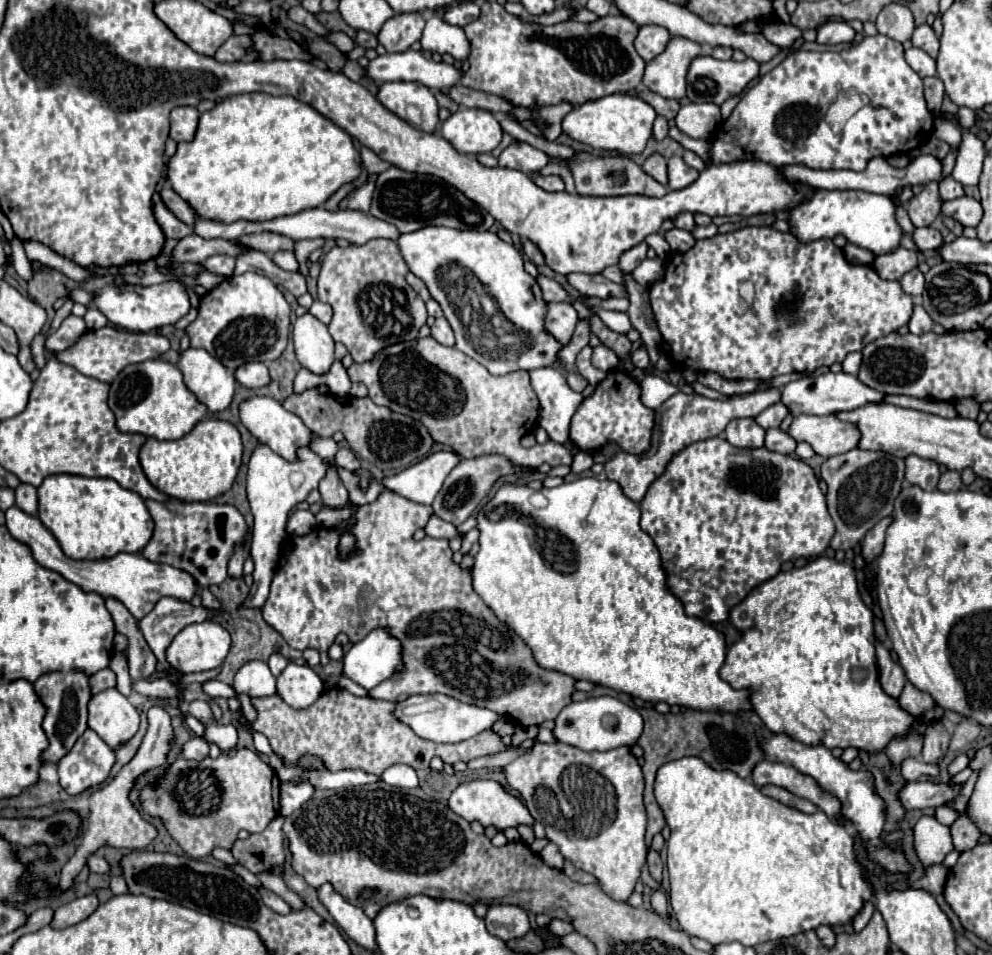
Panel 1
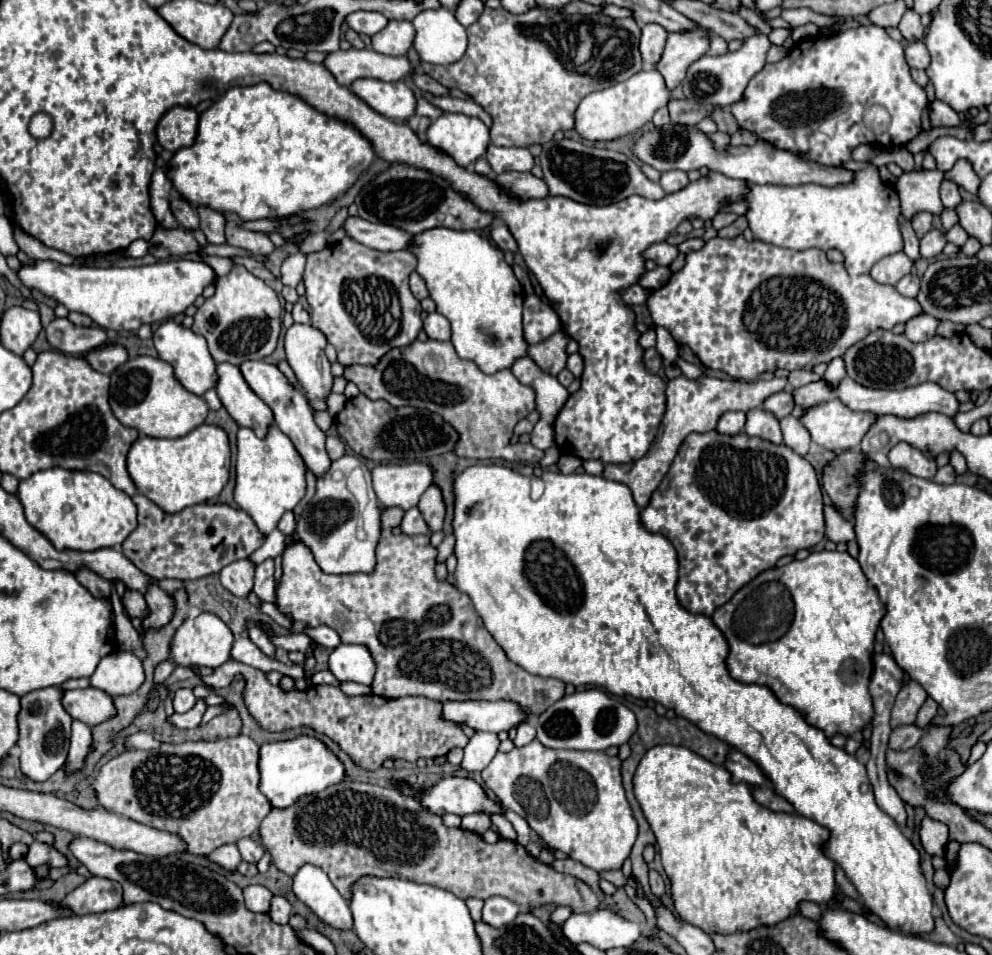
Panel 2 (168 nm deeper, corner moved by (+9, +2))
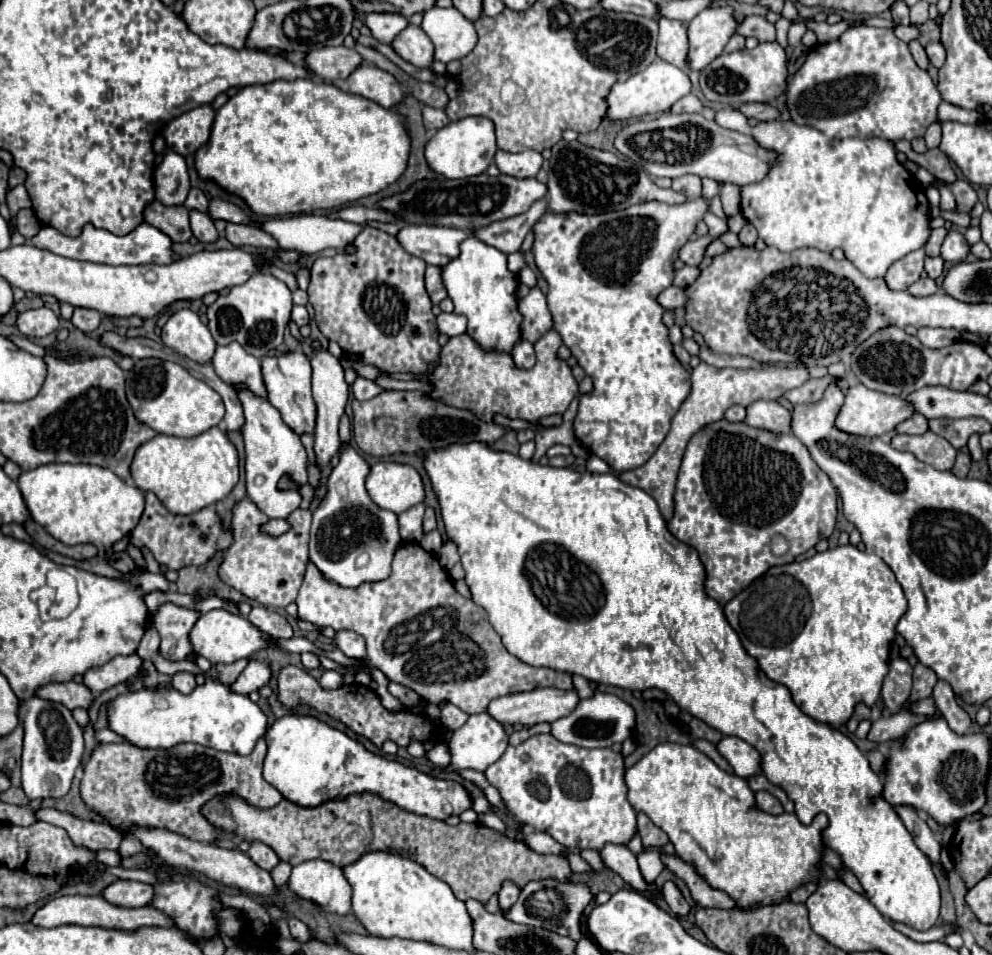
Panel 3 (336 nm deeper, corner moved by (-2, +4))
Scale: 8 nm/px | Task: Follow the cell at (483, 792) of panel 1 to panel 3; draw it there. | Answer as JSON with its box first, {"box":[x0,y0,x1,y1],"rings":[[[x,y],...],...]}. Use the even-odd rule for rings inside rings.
{"box":[263,714,473,820],"rings":[[[287,714],[269,728],[265,740],[269,750],[263,764],[263,778],[275,786],[283,798],[299,806],[319,806],[327,800],[343,800],[357,792],[371,792],[407,812],[445,820],[451,814],[459,816],[471,808],[473,802],[459,782],[433,778],[411,766],[373,754],[361,742],[315,716]]]}

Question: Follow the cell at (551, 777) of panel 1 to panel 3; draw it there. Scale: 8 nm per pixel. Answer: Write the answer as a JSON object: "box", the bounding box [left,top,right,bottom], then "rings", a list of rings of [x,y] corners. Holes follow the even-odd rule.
{"box":[485,734,637,850],"rings":[[[537,734],[527,738],[519,746],[509,746],[503,756],[485,770],[485,778],[499,790],[505,808],[517,818],[517,822],[527,824],[539,832],[547,832],[567,848],[591,850],[599,850],[609,842],[627,844],[637,830],[635,810],[627,800],[623,774],[623,756],[615,754],[611,748],[583,750],[581,746],[563,744],[551,734]]]}

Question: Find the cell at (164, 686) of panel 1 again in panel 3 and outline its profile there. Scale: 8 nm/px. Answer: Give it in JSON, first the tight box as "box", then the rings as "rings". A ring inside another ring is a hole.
{"box":[83,654,141,694],"rings":[[[133,654],[133,656],[119,656],[119,658],[113,658],[105,666],[87,670],[87,674],[83,674],[83,684],[93,694],[97,694],[97,692],[103,692],[103,690],[107,690],[107,688],[111,688],[115,684],[121,684],[127,678],[135,676],[139,666],[141,666],[141,658],[137,654]]]}

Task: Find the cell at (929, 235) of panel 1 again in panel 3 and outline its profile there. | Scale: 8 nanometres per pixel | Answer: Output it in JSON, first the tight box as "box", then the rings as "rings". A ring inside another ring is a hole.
{"box":[941,230,971,264],"rings":[[[951,230],[951,232],[947,234],[947,238],[945,238],[943,246],[941,246],[941,258],[943,258],[945,262],[957,264],[957,262],[961,262],[961,260],[967,258],[971,246],[967,244],[967,240],[965,240],[965,244],[963,244],[963,238],[965,238],[965,236],[963,236],[961,232],[955,232],[955,230]]]}

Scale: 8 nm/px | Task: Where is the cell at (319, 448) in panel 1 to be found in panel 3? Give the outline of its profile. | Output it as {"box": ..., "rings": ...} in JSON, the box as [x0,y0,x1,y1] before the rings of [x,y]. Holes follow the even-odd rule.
{"box":[261,350,317,432],"rings":[[[291,350],[281,356],[265,356],[261,362],[263,368],[263,380],[267,388],[267,398],[269,402],[281,412],[281,418],[285,424],[297,432],[313,432],[315,430],[315,418],[317,418],[317,408],[311,396],[311,364],[309,358],[301,350]]]}

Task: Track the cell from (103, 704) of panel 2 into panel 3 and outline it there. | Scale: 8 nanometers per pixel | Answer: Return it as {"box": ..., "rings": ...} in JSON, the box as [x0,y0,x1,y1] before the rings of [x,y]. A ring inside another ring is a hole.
{"box":[35,682,93,710],"rings":[[[51,682],[47,686],[41,686],[35,696],[43,698],[43,700],[51,700],[51,702],[59,702],[63,706],[67,706],[69,710],[73,708],[89,708],[93,694],[91,690],[87,690],[87,686],[83,684],[75,684],[75,682]]]}

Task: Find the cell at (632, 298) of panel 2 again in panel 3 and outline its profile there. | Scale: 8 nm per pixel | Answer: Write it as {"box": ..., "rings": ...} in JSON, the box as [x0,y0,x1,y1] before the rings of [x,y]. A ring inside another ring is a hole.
{"box":[659,286,687,310],"rings":[[[669,286],[667,290],[663,290],[659,294],[659,304],[669,310],[669,308],[685,308],[687,304],[687,296],[685,296],[685,288],[679,288],[679,286]]]}

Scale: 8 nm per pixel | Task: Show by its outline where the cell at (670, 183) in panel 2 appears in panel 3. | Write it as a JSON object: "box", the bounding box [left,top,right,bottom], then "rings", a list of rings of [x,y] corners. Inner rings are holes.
{"box":[673,174,701,198],"rings":[[[695,174],[679,176],[673,180],[673,190],[685,194],[687,198],[699,198],[701,196],[701,178]]]}

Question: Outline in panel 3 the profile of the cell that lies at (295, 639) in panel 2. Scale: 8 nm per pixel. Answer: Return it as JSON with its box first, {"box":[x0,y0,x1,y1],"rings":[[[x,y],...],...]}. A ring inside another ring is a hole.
{"box":[247,606,293,638],"rings":[[[253,606],[249,616],[247,616],[257,628],[261,628],[263,632],[275,636],[275,638],[291,638],[293,630],[289,626],[289,622],[285,620],[285,616],[281,616],[275,610],[269,610],[265,606]]]}

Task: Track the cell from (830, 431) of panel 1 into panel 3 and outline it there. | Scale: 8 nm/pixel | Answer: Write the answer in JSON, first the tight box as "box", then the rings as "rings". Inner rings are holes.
{"box":[835,384,915,436],"rings":[[[855,384],[849,388],[845,396],[845,404],[841,406],[835,424],[839,430],[855,436],[883,436],[887,432],[893,432],[897,424],[905,422],[913,414],[915,414],[915,408],[903,396],[879,394],[877,390],[867,390],[863,384]]]}

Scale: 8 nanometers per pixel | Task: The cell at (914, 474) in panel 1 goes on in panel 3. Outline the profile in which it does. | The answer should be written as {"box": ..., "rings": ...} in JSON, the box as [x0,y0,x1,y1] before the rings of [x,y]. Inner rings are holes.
{"box":[891,432,957,470],"rings":[[[925,432],[923,436],[911,436],[911,434],[895,434],[891,438],[891,446],[901,452],[911,452],[921,462],[927,462],[929,466],[935,466],[937,470],[951,470],[955,464],[957,450],[941,436],[933,432]]]}

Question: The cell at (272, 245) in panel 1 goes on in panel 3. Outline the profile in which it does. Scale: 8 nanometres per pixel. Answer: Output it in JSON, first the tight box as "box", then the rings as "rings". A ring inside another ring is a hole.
{"box":[225,224,277,250],"rings":[[[227,224],[225,226],[225,238],[233,246],[253,246],[263,250],[275,250],[277,242],[271,234],[263,232],[255,226],[243,226],[243,224]]]}

